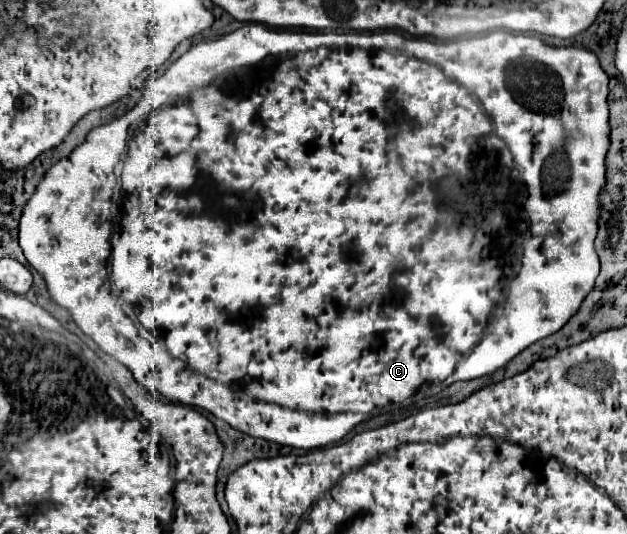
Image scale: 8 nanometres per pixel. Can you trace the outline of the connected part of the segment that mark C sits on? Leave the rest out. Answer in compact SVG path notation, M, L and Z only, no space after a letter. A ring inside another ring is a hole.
M245 23L245 24L243 24L243 26L242 26L242 27L240 27L240 29L236 29L236 31L234 31L234 33L228 33L228 35L222 35L222 37L220 37L220 39L214 39L214 41L202 41L202 43L198 43L198 45L194 45L194 47L192 47L192 49L190 49L190 51L186 51L186 53L184 53L184 55L182 55L182 57L180 57L180 59L178 59L178 61L176 61L176 63L172 63L172 65L170 65L170 69L168 69L168 71L166 71L166 73L164 73L164 75L160 75L160 77L156 77L156 79L150 79L150 81L148 81L148 83L146 83L146 89L144 89L144 97L142 97L142 101L140 101L140 103L138 103L138 105L136 105L136 107L134 107L134 109L132 109L132 111L128 111L128 113L126 113L126 115L122 115L122 117L116 117L116 119L112 119L112 121L110 121L110 123L106 123L106 125L100 125L100 127L96 127L96 129L92 129L92 131L91 131L91 132L90 132L90 133L89 133L89 134L88 134L88 135L87 135L87 137L86 137L86 139L85 139L85 141L84 141L84 143L80 143L80 145L78 145L78 147L76 147L76 149L74 149L74 151L72 151L72 153L70 153L70 155L68 155L68 157L64 157L64 159L60 159L60 161L58 161L58 163L54 163L54 165L52 165L52 167L50 167L50 169L48 169L48 171L46 171L46 175L44 175L44 177L42 177L42 181L40 181L40 183L38 183L38 189L36 189L36 191L34 191L34 195L32 195L32 197L30 197L30 201L28 201L28 203L26 203L26 205L24 205L24 213L22 213L22 219L20 219L20 247L22 247L22 251L24 251L24 255L26 255L26 259L28 259L28 263L30 263L30 265L32 265L32 267L34 267L34 269L36 269L36 271L38 271L38 273L40 273L40 275L42 275L42 277L44 277L44 281L46 281L46 285L48 285L48 293L50 293L50 297L52 297L52 299L54 299L54 301L56 301L56 305L58 305L58 307L60 307L60 309L62 309L62 311L64 311L64 313L62 313L62 317L64 317L64 315L66 315L66 327L64 327L64 331L66 331L66 337L68 337L68 339L78 339L78 341L79 341L79 340L80 340L80 343L81 343L81 342L83 342L83 341L82 341L82 340L81 340L81 339L80 339L80 338L79 338L79 337L80 337L80 336L79 336L79 335L76 335L76 333L72 333L72 331L76 331L76 327L78 327L78 331L82 331L82 333L84 333L84 334L86 334L86 335L88 335L88 341L84 341L84 343L82 343L82 345L84 345L84 347L88 347L88 349L90 349L90 351L94 351L94 349L92 349L92 347L94 347L94 345L96 345L96 347L99 347L99 348L100 348L100 349L101 349L101 351L98 351L98 352L97 352L97 351L96 351L96 352L95 352L95 351L94 351L94 353L96 353L96 357L98 357L98 361L96 361L96 363L98 363L98 365L100 365L100 369L102 369L102 367L105 367L105 365L104 365L104 364L105 364L105 362L106 362L106 365L107 365L107 366L106 366L106 367L112 367L112 366L115 366L115 365L116 365L116 364L115 364L115 363L121 363L121 377L117 377L117 375L119 375L119 374L115 374L115 377L114 377L114 380L115 380L115 381L116 381L116 383L117 383L117 385L118 385L118 388L119 388L119 389L120 389L120 391L121 391L121 392L122 392L122 393L123 393L123 394L124 394L124 395L126 395L126 393L124 393L124 391L126 391L126 389L136 389L136 387L138 387L138 389L140 389L140 387L144 387L144 389L146 389L146 391L148 391L148 393L152 393L152 386L154 386L154 389L156 389L156 391L160 391L160 393L162 393L162 395L164 395L164 397L168 397L168 399L170 399L170 401L178 401L178 403L184 403L184 405L190 405L190 407L200 407L200 409L206 409L206 411L210 411L210 413L212 413L212 415L216 415L216 417L218 417L218 419L224 419L224 421L226 421L226 423L230 423L230 425L234 425L234 429L238 429L238 431L242 431L242 433L250 433L250 435L252 435L252 437L262 437L262 439L266 439L266 441L272 441L272 443L280 443L280 445L288 445L288 447L298 447L298 449L314 449L314 447L324 447L324 445L328 445L328 443L334 443L334 441L340 441L340 439L342 439L342 437L344 437L344 435L346 435L346 433L348 433L348 431L350 431L350 429L354 429L354 428L355 428L355 427L356 427L356 426L357 426L357 425L358 425L358 424L360 424L360 423L361 423L361 422L363 422L363 421L366 421L366 420L368 420L368 419L369 419L369 418L370 418L370 417L371 417L371 416L373 416L373 415L374 415L374 414L375 414L375 413L376 413L376 411L377 411L377 410L378 410L378 409L379 409L379 412L380 412L380 413L382 413L382 409L383 409L383 408L384 408L384 407L386 407L386 406L388 406L388 405L392 405L392 404L397 404L397 405L398 405L398 404L402 404L402 401L404 401L404 399L408 399L408 397L410 397L410 395L412 395L412 393L414 393L414 391L416 391L416 389L418 389L418 387L420 387L420 385L422 385L422 383L426 383L426 381L444 381L444 379L446 379L446 377L448 377L448 375L450 375L450 373L452 373L452 371L454 371L454 373L452 373L452 375L450 375L450 377L448 377L448 379L446 379L446 381L444 381L444 387L446 387L446 385L450 385L450 383L454 383L454 381L470 381L470 379L476 379L476 377L484 377L484 375L490 375L490 373L494 373L494 371L498 371L498 369L502 369L502 367L506 367L506 365L508 365L508 363L510 363L510 361L512 361L512 359L514 359L514 357L516 357L516 355L518 355L518 353L522 353L522 351L524 351L524 349L526 349L526 347L530 347L530 345L532 345L532 343L536 343L536 341L538 341L538 339L544 339L544 337L548 337L548 335L552 335L552 333L556 333L556 331L558 331L558 329L562 329L562 327L564 327L564 325L566 325L566 323L568 323L568 321L570 321L570 317L572 317L572 315L574 315L574 313L576 313L576 311L578 311L578 309L580 309L580 305L582 305L582 301L584 301L584 299L586 299L586 295L588 295L588 293L590 293L590 289L592 289L592 285L594 285L594 281L596 281L596 277L598 277L598 271L600 271L600 261L598 261L598 255L596 255L596 247L594 247L594 241L596 241L596 235L598 235L598 219L600 219L600 193L602 193L602 191L604 191L604 187L606 187L606 153L608 153L608 149L610 149L610 123L608 123L608 103L606 103L606 97L608 97L608 75L606 75L606 73L604 73L604 71L602 71L602 67L600 67L600 63L598 63L598 57L596 57L596 55L594 55L594 53L592 53L592 51L584 51L584 49L578 49L578 47L554 47L554 45L548 45L548 43L544 43L544 41L542 41L542 39L538 39L538 37L534 37L534 35L522 35L522 33L508 33L508 31L492 31L492 33L486 33L486 35L482 35L482 37L468 37L468 39L452 39L452 41L430 41L430 39L418 39L418 37L416 37L416 39L412 39L412 37L404 37L404 34L402 34L402 33L400 33L400 31L397 31L397 30L382 30L382 31L376 31L376 32L356 32L356 31L352 31L352 32L349 32L349 33L340 33L340 34L338 34L338 33L336 33L336 32L328 32L328 33L307 33L307 31L306 31L306 30L295 30L295 29L282 29L282 28L273 28L273 27L266 27L266 25L262 25L262 24L261 24L261 23ZM320 47L332 47L332 48L342 48L342 47L354 47L354 48L361 48L361 49L346 49L346 53L334 53L334 49L326 49L326 51L318 51L318 49L320 49ZM268 95L272 95L272 97L274 97L274 101L276 101L276 105L278 105L278 107L272 107L272 105L270 105L270 109L268 109L268 107L266 107L266 105L264 105L264 99L266 99L266 97L268 97ZM150 113L152 113L152 121L150 121L150 119L148 119L148 125L146 125L146 127L144 127L144 129L142 129L142 131L140 131L140 133L138 133L138 135L136 135L136 137L134 137L134 139L132 139L132 141L130 141L130 147L128 147L128 149L130 149L130 193L126 193L126 197L122 197L122 200L120 200L120 201L119 201L119 202L117 202L117 201L112 201L112 191L114 191L114 190L120 190L120 187L118 187L118 185L122 185L122 171L124 171L124 169L114 169L114 167L116 167L116 163L119 163L119 161L120 161L120 159L121 159L121 155L122 155L122 151L124 151L124 150L125 150L125 147L126 147L126 146L127 146L127 141L128 141L128 137L129 137L129 136L130 136L130 137L131 137L131 135L132 135L132 133L133 133L133 132L134 132L134 130L136 130L136 129L137 129L137 127L138 127L138 125L139 125L139 124L140 124L140 123L141 123L141 122L143 122L143 121L144 121L144 120L145 120L145 119L146 119L146 118L147 118L147 117L148 117L148 115L150 115ZM494 161L498 161L498 169L494 169L494 171L490 171L490 189L482 189L482 193L466 193L466 191L464 191L464 189L462 189L462 187L468 187L468 189L472 189L472 185L470 185L470 177L474 177L474 169L476 169L476 171L482 171L482 173L484 173L484 169L486 169L486 165L488 165L488 167L494 167ZM513 171L514 171L514 172L515 172L515 173L516 173L516 174L515 174L515 176L514 176L514 177L518 177L518 178L519 178L519 179L518 179L518 180L519 180L519 181L520 181L520 182L522 182L522 183L523 183L523 184L525 184L525 186L526 186L526 189L528 189L528 199L526 199L526 202L525 202L525 205L522 205L522 203L514 203L514 201L516 201L516 199L518 199L518 197L516 197L516 195L520 195L520 183L518 183L518 181L513 181ZM454 175L458 175L458 177L464 177L464 181L468 181L468 183L466 183L466 185L462 185L462 187L458 187L458 189L454 189L454 199L452 199L452 201L444 201L444 197L446 197L446 199L448 199L448 191L450 191L450 189L438 189L438 191L440 191L440 193L438 193L438 191L436 191L436 189L434 189L434 193L432 193L432 187L433 187L433 188L436 188L436 186L437 186L437 185L438 185L438 183L440 183L440 181L444 181L444 179L446 179L446 177L454 177ZM206 186L222 186L222 193L230 193L230 194L224 194L224 195L222 195L222 196L221 196L221 199L220 199L220 201L218 201L218 197L214 197L214 205L209 205L209 204L208 204L208 203L209 203L209 202L210 202L210 201L209 201L209 200L210 200L210 195L211 195L211 193L210 193L210 192L213 192L213 190L212 190L212 191L211 191L211 189L209 189L209 191L208 191L208 190L207 190L207 191L206 191ZM510 205L512 205L512 223L510 223L510 225L512 225L512 237L510 237L510 233L502 233L502 227L504 227L504 229L506 229L506 213L510 213L510 209L508 209L508 207L510 207ZM526 213L528 213L528 217L530 217L530 235L528 235L528 237L526 237L526 239L524 239L524 243L522 243L522 269L520 269L520 273L518 273L518 277L516 277L516 279L514 279L514 281L512 281L512 283L510 283L510 291L508 291L508 297L506 297L506 303L504 303L504 309L502 309L502 317L500 317L500 318L498 318L498 319L497 319L497 320L495 320L495 321L493 321L493 322L492 322L492 323L491 323L491 324L490 324L490 328L489 328L489 329L488 329L488 330L487 330L487 333L486 333L486 337L482 337L482 335L484 335L484 329L486 329L486 321L488 321L488 319L490 319L490 317L492 317L492 313L494 313L494 309L496 309L496 303L500 303L500 301L502 301L502 297L504 297L504 285L508 285L508 279L510 279L510 271L514 271L514 267L516 267L516 263L518 263L518 259L516 259L516 257L518 257L518 253L520 253L520 251L518 251L518 249L516 249L516 247L520 247L520 244L521 244L521 242L522 242L522 238L523 238L523 237L524 237L524 235L526 235L526 231L528 231L528 221L526 221ZM240 379L248 379L248 383L252 383L252 389L256 389L256 383L258 383L258 393L256 393L256 395L258 395L258 397L260 397L260 399L268 399L268 401L272 401L272 403L274 403L274 405L270 405L270 403L266 403L266 401L258 401L258 399L250 399L250 397L240 397L240 395L236 395L236 393L234 393L234 391L232 391L232 389L230 389L230 387L228 387L228 385L232 385L232 383L236 383L236 381L240 381Z

